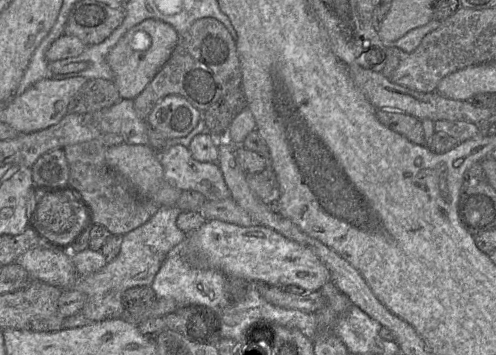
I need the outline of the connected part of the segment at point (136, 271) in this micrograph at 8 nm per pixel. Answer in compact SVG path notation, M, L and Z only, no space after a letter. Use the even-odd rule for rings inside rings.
M160 206L148 221L123 236L120 251L111 262L107 263L100 251L90 248L71 254L78 273L77 282L72 289L84 293L87 301L80 312L65 318L62 329L121 318L124 313L123 293L133 287L150 286L169 251L187 237L176 224L181 212L176 206Z

